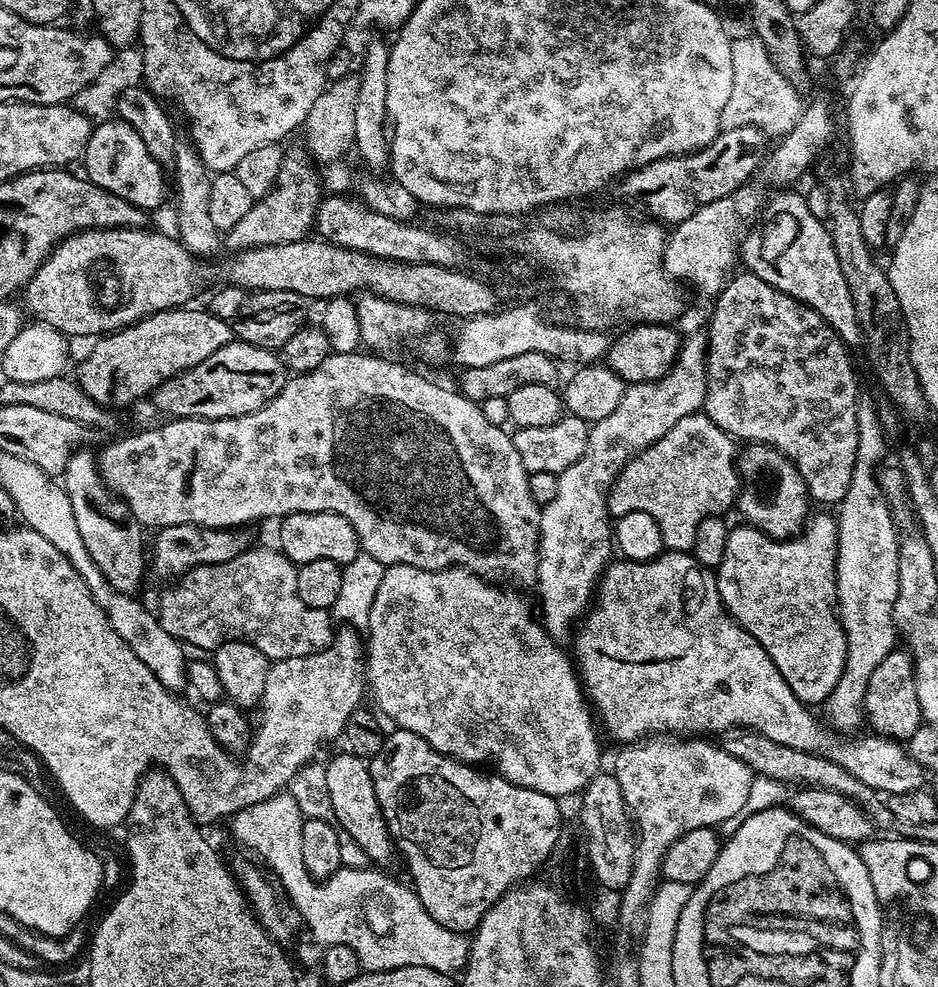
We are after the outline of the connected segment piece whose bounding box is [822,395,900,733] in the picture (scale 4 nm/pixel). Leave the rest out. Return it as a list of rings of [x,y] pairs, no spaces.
[[[861,395],[856,401],[858,414],[858,454],[854,458],[854,474],[850,474],[850,490],[840,499],[835,509],[836,529],[838,530],[838,546],[836,547],[836,614],[840,617],[840,625],[844,627],[844,637],[848,643],[846,662],[842,670],[842,678],[838,678],[838,686],[830,690],[822,711],[828,715],[827,723],[837,733],[855,733],[859,724],[865,723],[864,699],[866,686],[870,682],[870,674],[878,667],[878,662],[886,658],[897,647],[898,633],[894,624],[894,602],[898,596],[898,558],[900,538],[896,534],[896,526],[892,522],[892,510],[888,506],[889,499],[884,495],[880,485],[880,472],[885,463],[884,451],[888,444],[886,433],[880,424],[880,413],[877,405],[872,405],[868,396]]]

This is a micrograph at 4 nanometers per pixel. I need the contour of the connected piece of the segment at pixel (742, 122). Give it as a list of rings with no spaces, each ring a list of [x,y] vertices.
[[[755,34],[747,35],[737,35],[732,42],[730,62],[734,62],[734,86],[730,86],[730,98],[722,109],[721,129],[754,126],[769,137],[782,138],[800,121],[801,93],[778,70],[764,43]]]

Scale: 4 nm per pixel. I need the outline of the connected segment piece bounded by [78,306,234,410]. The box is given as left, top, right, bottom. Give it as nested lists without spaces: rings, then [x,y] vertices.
[[[181,306],[166,312],[156,312],[136,324],[97,339],[93,353],[82,361],[84,368],[78,383],[94,402],[105,409],[119,410],[135,400],[147,397],[172,376],[198,366],[214,350],[232,343],[234,328],[213,312]]]

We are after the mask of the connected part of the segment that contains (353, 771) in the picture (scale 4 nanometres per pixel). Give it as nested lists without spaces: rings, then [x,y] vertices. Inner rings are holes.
[[[346,750],[341,751],[341,756],[336,756],[324,764],[326,787],[330,793],[330,806],[334,806],[334,818],[338,827],[346,830],[346,834],[350,834],[350,838],[354,838],[354,842],[358,842],[358,846],[366,850],[373,865],[384,866],[380,864],[390,863],[392,856],[397,855],[397,850],[378,806],[378,794],[374,794],[374,782],[368,765],[369,761]]]

